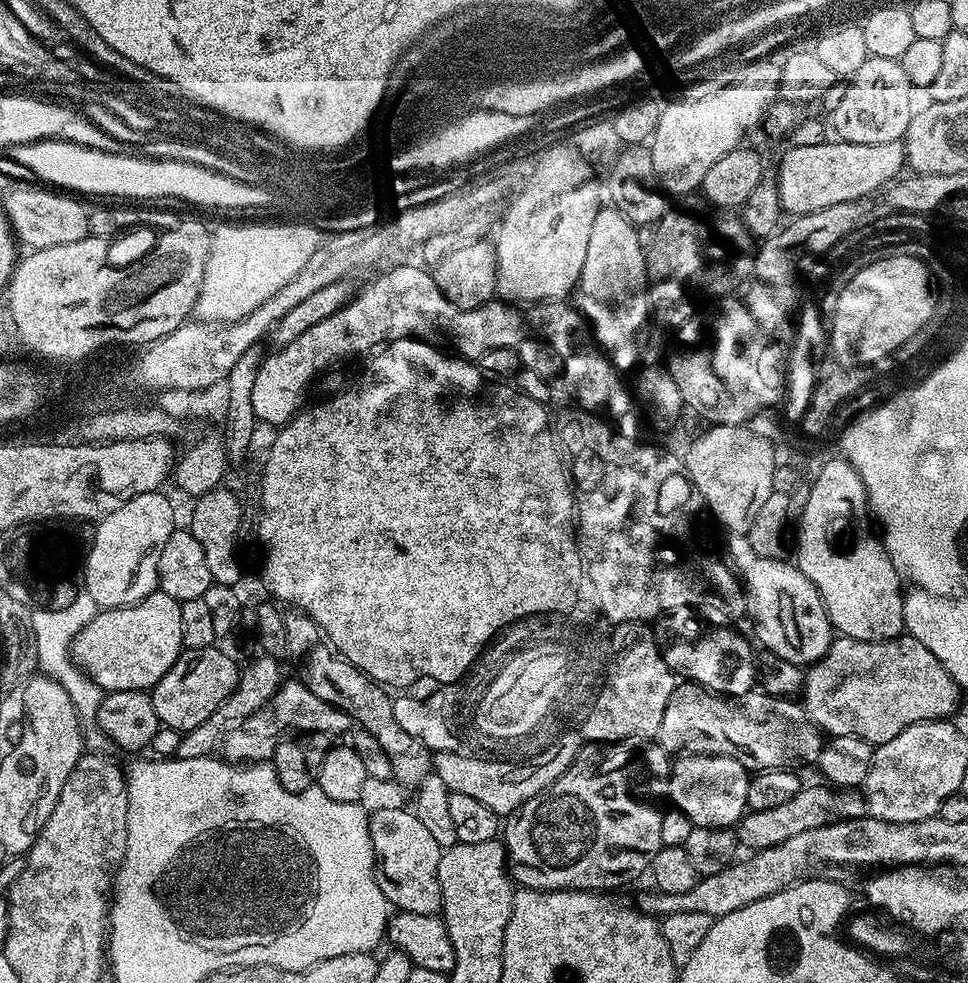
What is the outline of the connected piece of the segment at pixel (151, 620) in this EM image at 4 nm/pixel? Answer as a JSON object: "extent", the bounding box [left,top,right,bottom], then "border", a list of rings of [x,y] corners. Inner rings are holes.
{"extent":[72,590,185,693],"border":[[[159,590],[125,608],[105,608],[74,638],[72,658],[105,693],[155,688],[185,649],[180,601]]]}

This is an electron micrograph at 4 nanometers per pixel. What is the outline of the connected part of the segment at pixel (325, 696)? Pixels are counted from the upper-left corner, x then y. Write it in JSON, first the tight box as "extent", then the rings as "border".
{"extent":[284,611,433,790],"border":[[[285,611],[284,625],[288,656],[300,667],[299,679],[311,692],[318,694],[322,702],[330,702],[330,706],[340,708],[359,727],[374,734],[374,738],[378,738],[378,746],[382,746],[382,750],[386,750],[386,758],[390,758],[395,783],[405,784],[408,790],[415,789],[432,772],[433,753],[418,738],[406,733],[399,726],[392,709],[393,697],[366,673],[329,647],[324,632],[320,627],[313,627],[313,621],[305,612]]]}

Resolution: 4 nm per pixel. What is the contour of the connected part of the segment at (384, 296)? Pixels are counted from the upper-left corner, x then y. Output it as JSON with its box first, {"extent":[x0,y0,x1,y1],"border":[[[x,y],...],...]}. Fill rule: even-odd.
{"extent":[250,264,640,440],"border":[[[400,264],[389,272],[384,272],[373,284],[368,284],[364,289],[357,291],[342,310],[334,310],[330,318],[322,318],[315,326],[310,326],[306,334],[301,334],[290,342],[290,346],[277,348],[271,354],[265,355],[260,361],[260,368],[254,378],[254,391],[250,402],[254,402],[254,414],[261,425],[276,424],[283,426],[301,411],[305,403],[304,391],[308,383],[315,376],[320,376],[331,364],[339,360],[348,360],[351,356],[360,356],[363,352],[371,353],[385,344],[394,340],[427,340],[437,346],[447,346],[455,355],[473,362],[479,361],[482,354],[499,348],[515,348],[517,344],[529,339],[528,324],[533,328],[535,335],[544,340],[559,356],[564,359],[563,383],[568,383],[572,396],[577,400],[579,407],[584,410],[595,410],[601,417],[607,418],[614,425],[617,432],[631,440],[640,440],[640,416],[637,401],[634,399],[634,392],[631,387],[624,385],[625,377],[616,371],[616,367],[609,362],[608,357],[596,347],[586,321],[575,307],[572,308],[568,302],[545,302],[527,309],[528,320],[523,316],[519,307],[507,302],[501,302],[493,298],[487,304],[478,306],[474,310],[462,310],[454,306],[438,290],[436,277],[431,271],[419,268],[416,264]]]}

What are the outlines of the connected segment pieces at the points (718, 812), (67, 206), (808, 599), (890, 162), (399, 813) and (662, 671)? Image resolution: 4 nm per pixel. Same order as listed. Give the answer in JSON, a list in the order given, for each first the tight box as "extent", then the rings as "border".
[{"extent":[667,754,750,828],"border":[[[684,754],[673,759],[667,779],[667,795],[671,803],[690,818],[698,828],[732,828],[739,825],[748,808],[746,790],[750,779],[749,769],[732,756],[698,756]]]},{"extent":[2,186,89,250],"border":[[[44,186],[36,187],[40,188],[20,188],[2,200],[12,231],[21,245],[29,244],[27,247],[35,250],[46,246],[62,246],[62,242],[78,242],[83,236],[89,235],[89,209],[76,201],[79,199]]]},{"extent":[742,558,834,666],"border":[[[757,558],[751,570],[742,574],[742,591],[746,597],[747,615],[752,615],[752,624],[756,627],[756,636],[764,643],[763,647],[786,662],[801,666],[811,666],[821,660],[830,650],[834,639],[834,629],[826,614],[826,606],[810,578],[802,574],[795,563],[787,559],[761,560]]]},{"extent":[775,139,906,217],"border":[[[837,139],[818,146],[789,149],[780,160],[780,176],[777,175],[775,181],[780,207],[785,213],[792,212],[788,214],[793,217],[817,212],[826,206],[838,206],[838,202],[863,201],[864,196],[891,185],[906,168],[904,146],[899,140],[881,145],[854,145]]]},{"extent":[368,808,442,916],"border":[[[380,808],[368,817],[372,848],[376,852],[376,881],[393,909],[410,914],[435,916],[442,909],[442,890],[438,886],[438,862],[442,849],[418,822],[415,811]]]},{"extent":[585,640,677,744],"border":[[[655,640],[631,648],[615,664],[608,688],[604,689],[595,712],[585,724],[585,732],[594,738],[594,744],[632,742],[637,738],[655,737],[662,726],[662,714],[666,714],[666,702],[670,702],[670,694],[674,694],[677,683],[676,673],[666,666],[660,645]]]}]

